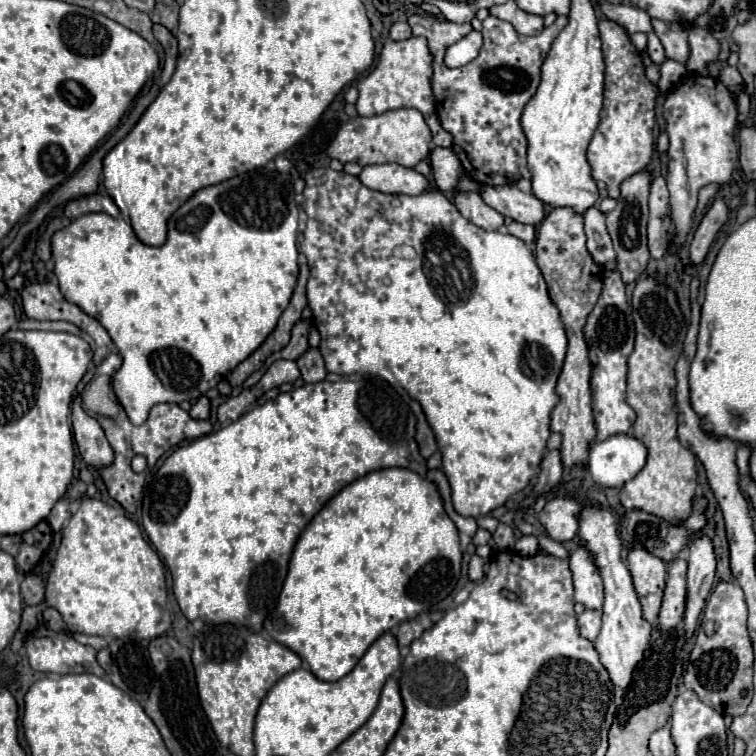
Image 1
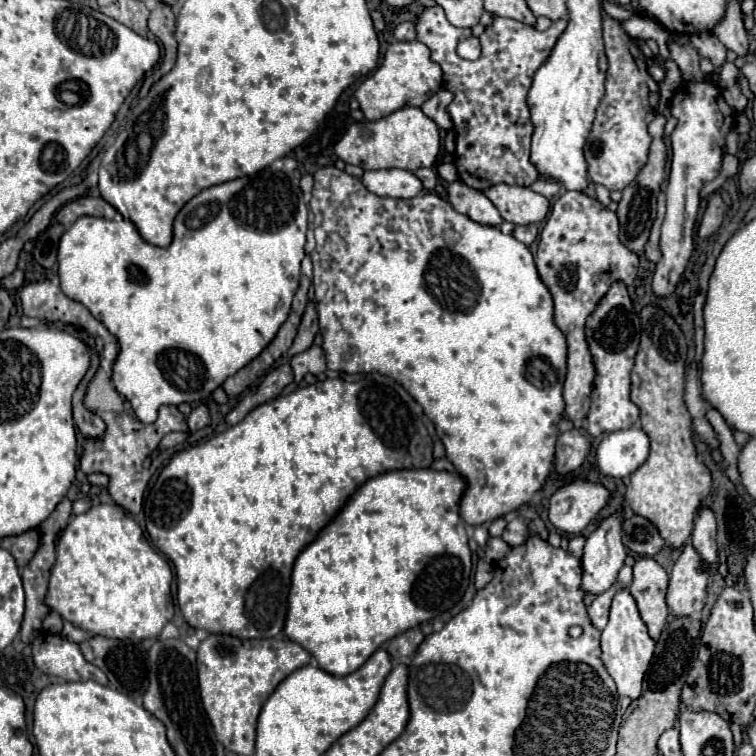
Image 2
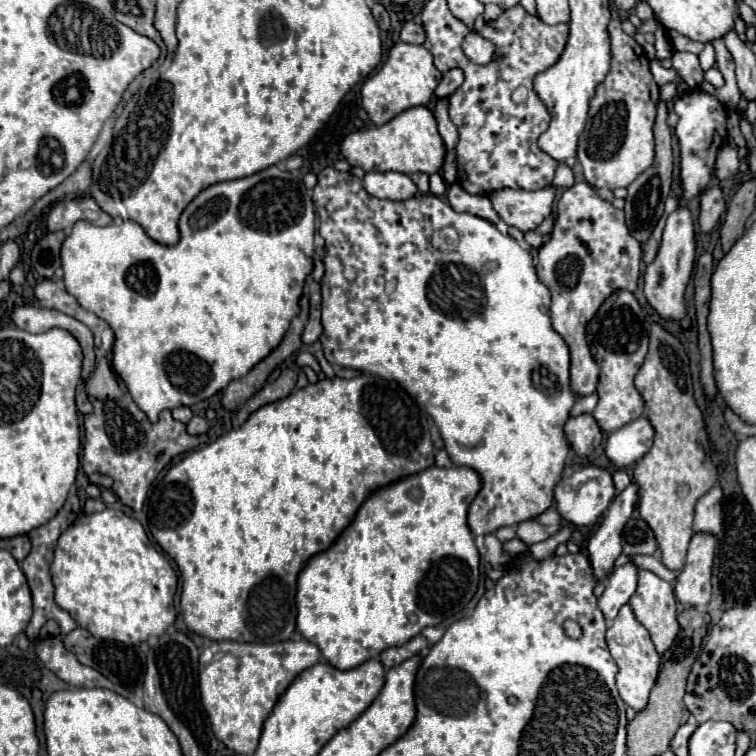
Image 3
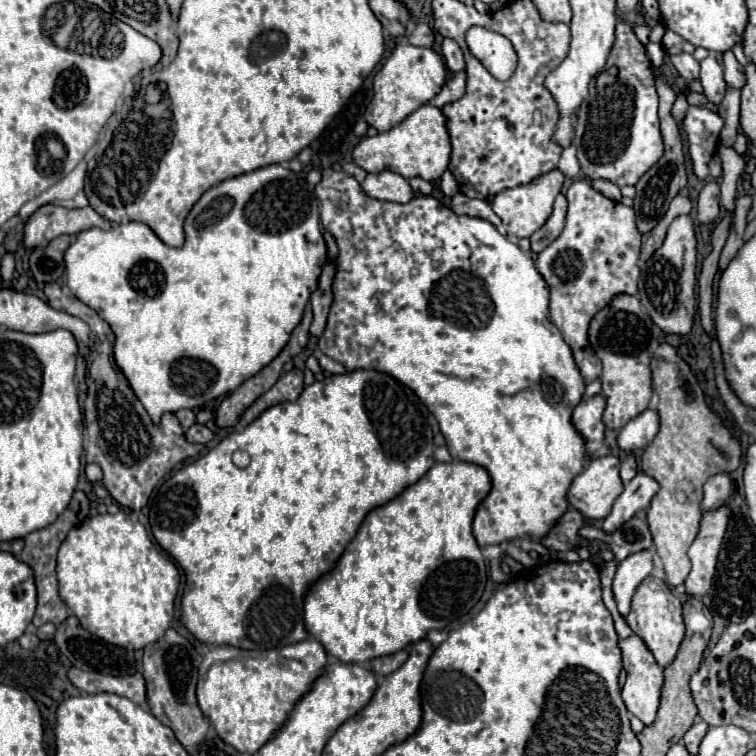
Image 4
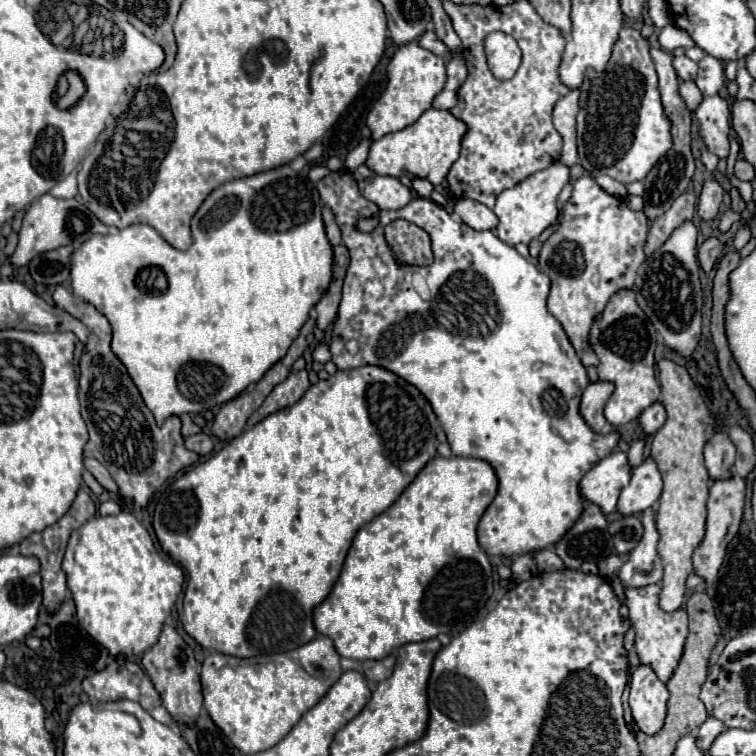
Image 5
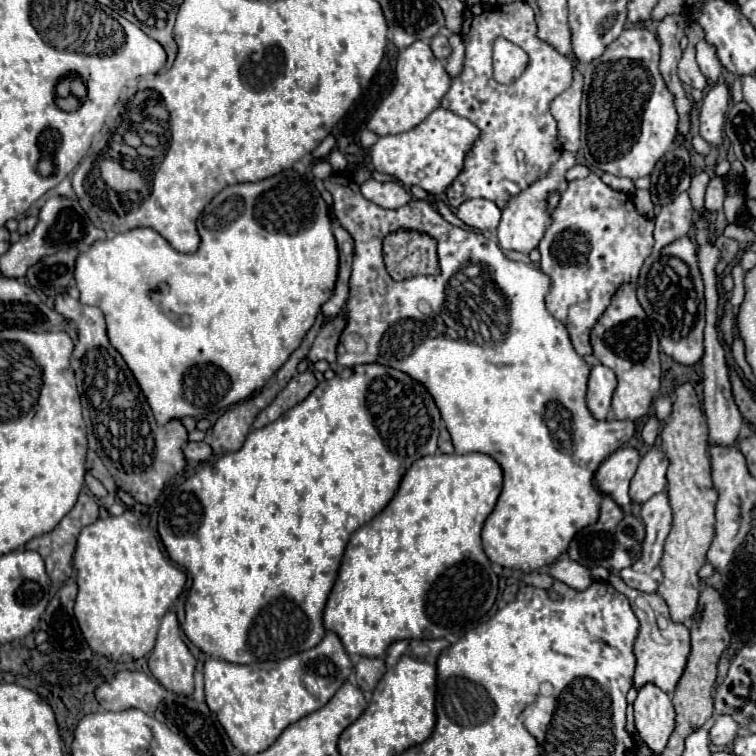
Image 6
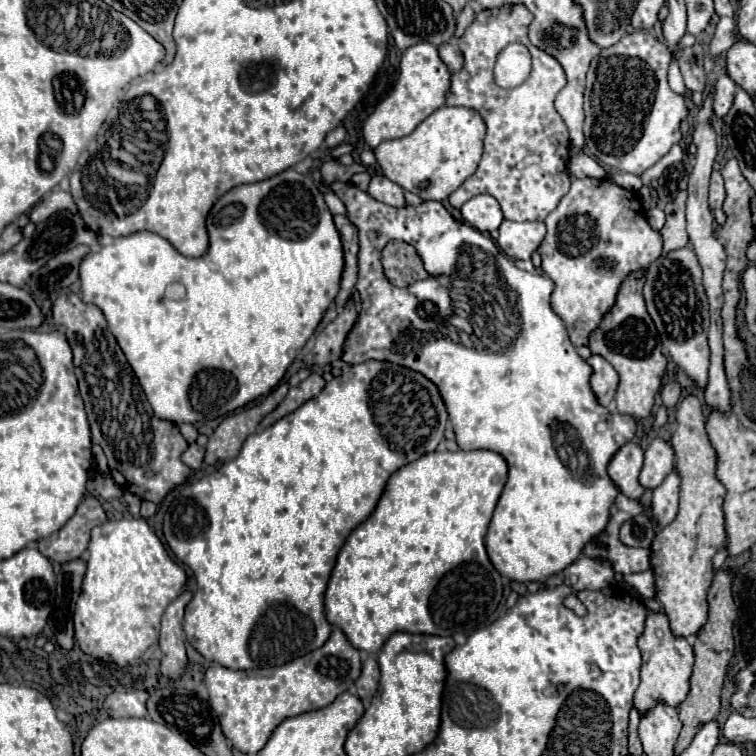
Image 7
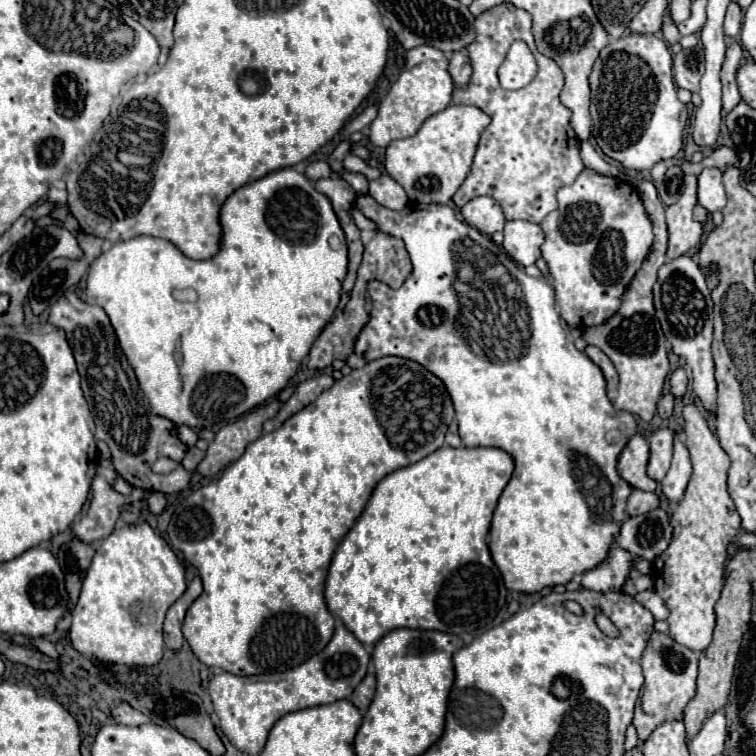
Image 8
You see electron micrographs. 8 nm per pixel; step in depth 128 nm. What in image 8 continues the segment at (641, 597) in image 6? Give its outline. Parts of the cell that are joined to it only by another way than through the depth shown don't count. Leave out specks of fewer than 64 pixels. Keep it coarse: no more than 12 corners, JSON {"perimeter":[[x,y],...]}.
{"perimeter":[[666,632],[642,656],[632,724],[644,742],[682,718],[696,694],[698,656]]}

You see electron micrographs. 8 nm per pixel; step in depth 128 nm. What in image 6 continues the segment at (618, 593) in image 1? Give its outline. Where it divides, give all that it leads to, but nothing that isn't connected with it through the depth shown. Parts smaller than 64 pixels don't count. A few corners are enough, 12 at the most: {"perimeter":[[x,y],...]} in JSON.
{"perimeter":[[656,684],[634,700],[640,738],[660,754],[674,732],[674,706]]}

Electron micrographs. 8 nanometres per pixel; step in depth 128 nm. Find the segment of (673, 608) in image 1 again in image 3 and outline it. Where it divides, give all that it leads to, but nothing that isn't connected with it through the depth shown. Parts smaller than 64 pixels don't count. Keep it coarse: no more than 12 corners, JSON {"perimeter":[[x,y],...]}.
{"perimeter":[[694,534],[674,594],[706,610],[716,538]]}

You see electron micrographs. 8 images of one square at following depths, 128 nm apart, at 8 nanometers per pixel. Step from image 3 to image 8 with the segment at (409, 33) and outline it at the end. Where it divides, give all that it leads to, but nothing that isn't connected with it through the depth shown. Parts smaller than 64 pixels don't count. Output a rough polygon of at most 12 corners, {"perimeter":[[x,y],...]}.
{"perimeter":[[452,52],[448,60],[456,86],[466,86],[472,74],[468,54]]}

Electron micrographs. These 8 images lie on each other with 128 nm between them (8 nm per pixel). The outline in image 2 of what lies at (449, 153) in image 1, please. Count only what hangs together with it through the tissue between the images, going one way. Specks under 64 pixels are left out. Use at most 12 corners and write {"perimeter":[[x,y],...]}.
{"perimeter":[[445,154],[436,170],[448,184],[458,180],[454,159]]}

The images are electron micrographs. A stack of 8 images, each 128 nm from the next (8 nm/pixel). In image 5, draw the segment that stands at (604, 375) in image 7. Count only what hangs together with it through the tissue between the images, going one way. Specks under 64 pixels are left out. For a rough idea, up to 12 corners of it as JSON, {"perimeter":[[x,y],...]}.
{"perimeter":[[588,384],[580,414],[594,432],[606,424],[604,406],[614,386]]}

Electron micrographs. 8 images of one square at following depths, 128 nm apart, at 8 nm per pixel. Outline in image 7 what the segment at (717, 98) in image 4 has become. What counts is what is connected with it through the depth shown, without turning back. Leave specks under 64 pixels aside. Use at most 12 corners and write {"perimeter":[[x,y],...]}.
{"perimeter":[[720,18],[710,42],[710,56],[718,58],[732,46],[732,18]]}

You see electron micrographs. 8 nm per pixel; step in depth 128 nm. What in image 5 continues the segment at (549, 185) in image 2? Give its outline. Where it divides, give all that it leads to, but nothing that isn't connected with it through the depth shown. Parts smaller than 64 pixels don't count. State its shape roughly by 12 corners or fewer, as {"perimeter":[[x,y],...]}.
{"perimeter":[[580,90],[554,106],[554,128],[564,138],[560,162],[574,166]]}

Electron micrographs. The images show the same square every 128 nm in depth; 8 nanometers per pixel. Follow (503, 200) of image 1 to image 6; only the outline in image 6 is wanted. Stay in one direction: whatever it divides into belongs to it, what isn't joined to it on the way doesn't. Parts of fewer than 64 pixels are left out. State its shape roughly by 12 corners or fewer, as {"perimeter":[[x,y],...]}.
{"perimeter":[[562,152],[550,172],[510,196],[496,230],[504,250],[528,254],[550,226],[548,198],[576,164]]}

